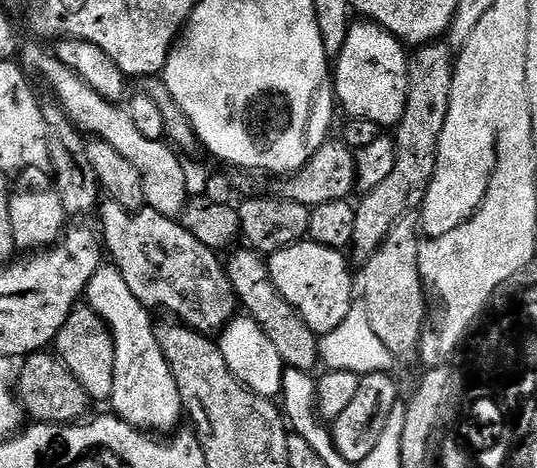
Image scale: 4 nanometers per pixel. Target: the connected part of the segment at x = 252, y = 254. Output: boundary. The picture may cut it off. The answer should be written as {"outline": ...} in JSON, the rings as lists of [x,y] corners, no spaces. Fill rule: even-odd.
{"outline":[[[235,249],[230,252],[231,260],[228,258],[225,266],[229,281],[235,290],[236,300],[241,304],[242,310],[255,319],[257,325],[261,325],[269,341],[273,341],[277,353],[281,353],[287,367],[314,372],[315,366],[318,368],[321,363],[319,358],[320,336],[311,331],[309,325],[305,325],[305,321],[293,309],[293,305],[289,305],[285,297],[281,297],[277,285],[273,285],[271,280],[267,259],[257,251],[239,250]]]}

